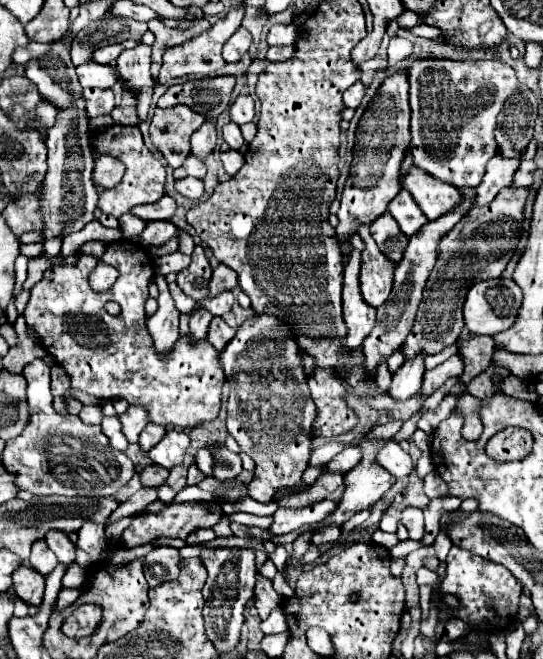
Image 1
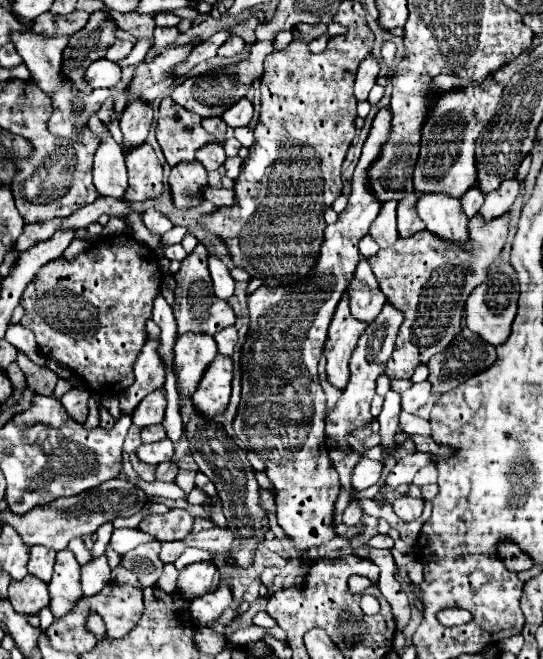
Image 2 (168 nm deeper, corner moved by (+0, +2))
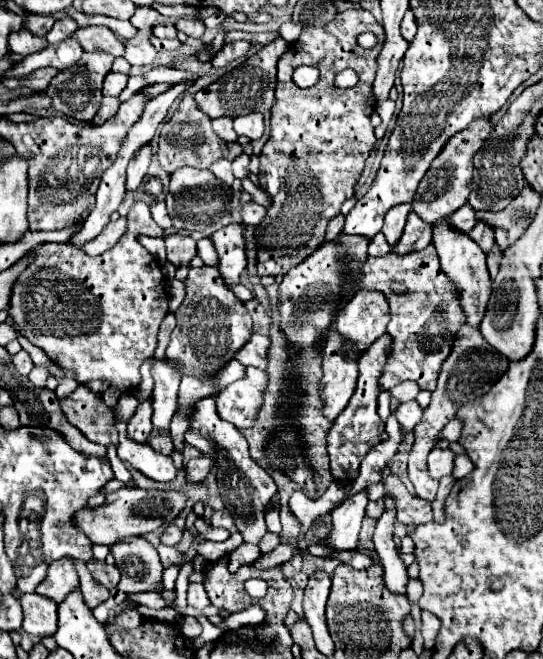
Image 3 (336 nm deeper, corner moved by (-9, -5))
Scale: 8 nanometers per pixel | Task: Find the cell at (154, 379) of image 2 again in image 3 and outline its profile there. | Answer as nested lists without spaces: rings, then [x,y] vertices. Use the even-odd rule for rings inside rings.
[[[152,399],[140,401],[134,415],[128,421],[128,435],[140,443],[146,441],[148,433],[152,431]]]

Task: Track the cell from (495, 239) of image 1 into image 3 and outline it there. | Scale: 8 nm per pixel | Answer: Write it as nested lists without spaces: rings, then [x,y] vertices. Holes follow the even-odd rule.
[[[428,245],[426,249],[414,251],[408,255],[388,253],[382,257],[368,257],[360,287],[380,289],[390,303],[392,319],[388,323],[388,333],[394,337],[394,343],[392,343],[392,355],[388,359],[388,367],[380,377],[380,385],[386,391],[390,391],[400,381],[412,379],[420,385],[420,389],[434,391],[440,367],[452,351],[456,333],[466,323],[466,315],[462,307],[452,307],[454,287],[452,287],[452,281],[446,279],[440,267],[436,249]],[[394,283],[404,285],[406,293],[396,293],[392,289]]]

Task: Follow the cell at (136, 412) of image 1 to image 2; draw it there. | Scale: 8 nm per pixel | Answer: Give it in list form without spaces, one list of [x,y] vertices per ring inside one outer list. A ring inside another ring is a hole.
[[[159,388],[159,390],[151,392],[149,396],[145,396],[145,400],[141,400],[141,404],[135,408],[133,424],[137,424],[139,428],[147,428],[151,424],[161,424],[165,418],[165,408],[167,408],[165,390]]]

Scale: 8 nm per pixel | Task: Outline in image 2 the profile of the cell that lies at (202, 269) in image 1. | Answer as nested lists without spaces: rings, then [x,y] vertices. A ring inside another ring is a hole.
[[[199,244],[187,258],[181,262],[181,268],[175,278],[175,304],[173,304],[173,314],[177,322],[177,334],[187,334],[187,332],[203,332],[203,334],[217,334],[219,330],[233,326],[237,316],[229,302],[225,300],[215,300],[215,294],[211,292],[211,276],[207,272],[207,250],[203,244]]]

